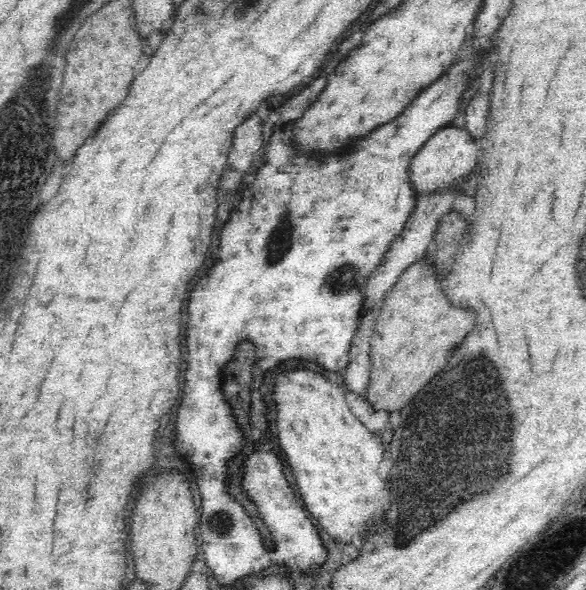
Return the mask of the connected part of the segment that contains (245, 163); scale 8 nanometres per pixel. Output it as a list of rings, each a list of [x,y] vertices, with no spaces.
[[[257,113],[252,114],[247,122],[238,126],[235,138],[228,154],[228,165],[242,175],[253,166],[257,152],[263,148],[263,123]]]

